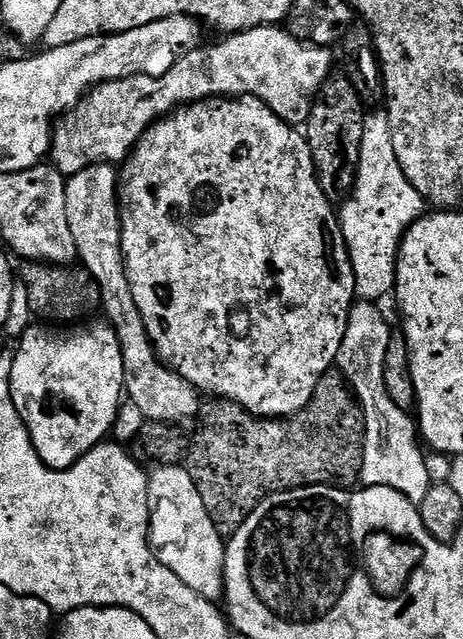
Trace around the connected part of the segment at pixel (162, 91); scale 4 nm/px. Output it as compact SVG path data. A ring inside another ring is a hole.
M281 25L252 27L250 31L238 31L221 39L223 40L219 43L206 42L204 45L198 45L194 51L188 51L183 58L175 61L175 65L171 65L169 72L158 79L146 75L132 75L94 87L75 107L69 108L66 114L56 120L51 148L52 166L68 177L88 167L94 167L96 163L120 165L128 159L133 146L151 124L164 119L177 108L184 107L186 103L201 103L205 99L250 95L267 104L284 123L304 124L313 108L313 100L317 98L318 91L334 70L334 52L299 41Z

